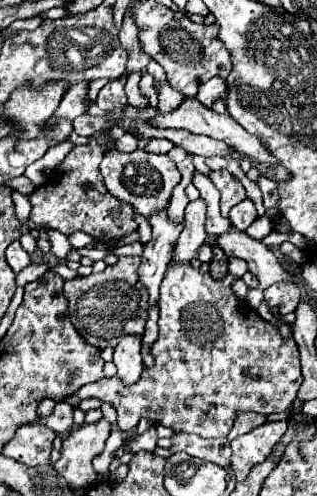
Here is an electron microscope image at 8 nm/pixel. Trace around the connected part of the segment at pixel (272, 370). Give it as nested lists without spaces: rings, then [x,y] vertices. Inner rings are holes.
[[[171,260],[169,266],[167,266],[167,272],[165,272],[165,280],[163,280],[163,284],[161,284],[161,300],[159,300],[159,310],[161,310],[161,316],[159,316],[159,338],[157,338],[157,342],[155,342],[153,348],[151,348],[151,354],[153,354],[153,358],[155,358],[153,366],[151,366],[151,368],[145,368],[143,374],[141,374],[141,378],[139,378],[135,384],[131,384],[131,386],[123,386],[119,376],[111,376],[111,378],[103,378],[103,380],[99,380],[99,382],[93,382],[93,384],[83,386],[77,394],[69,396],[65,402],[73,404],[73,406],[77,406],[83,398],[99,398],[99,400],[103,400],[103,402],[109,402],[109,404],[117,410],[117,422],[119,422],[119,428],[121,428],[123,432],[133,430],[133,428],[137,426],[139,418],[143,416],[143,418],[151,420],[153,424],[161,424],[161,426],[165,426],[165,428],[171,428],[173,432],[197,434],[197,436],[201,436],[201,438],[219,438],[219,436],[227,436],[229,430],[231,430],[231,426],[233,426],[233,420],[235,420],[235,416],[237,416],[237,410],[251,410],[251,412],[259,412],[259,414],[285,412],[285,410],[291,406],[291,402],[295,400],[297,388],[301,386],[301,364],[299,364],[299,350],[297,350],[297,344],[295,344],[293,338],[291,338],[291,340],[283,340],[281,334],[279,334],[279,330],[277,330],[275,326],[271,326],[269,322],[261,320],[261,316],[257,316],[257,312],[253,312],[251,306],[249,306],[245,300],[235,298],[235,294],[233,294],[233,290],[231,290],[231,286],[233,286],[235,280],[237,280],[237,278],[231,276],[231,274],[227,274],[227,276],[221,278],[221,280],[215,280],[215,278],[211,278],[211,274],[201,274],[199,270],[195,270],[189,262],[175,262],[175,260]],[[245,368],[251,370],[249,376],[243,374]]]

